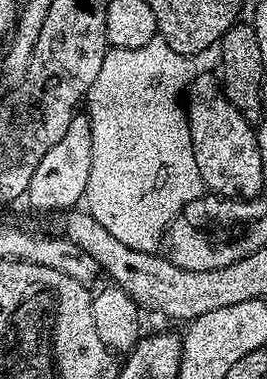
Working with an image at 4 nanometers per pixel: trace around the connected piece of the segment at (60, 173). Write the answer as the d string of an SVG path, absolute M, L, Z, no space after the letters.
M75 117L68 125L64 137L36 165L36 173L32 173L32 181L28 185L25 198L38 211L59 211L65 213L77 208L83 202L88 185L88 173L92 169L92 133L90 121L86 117Z

